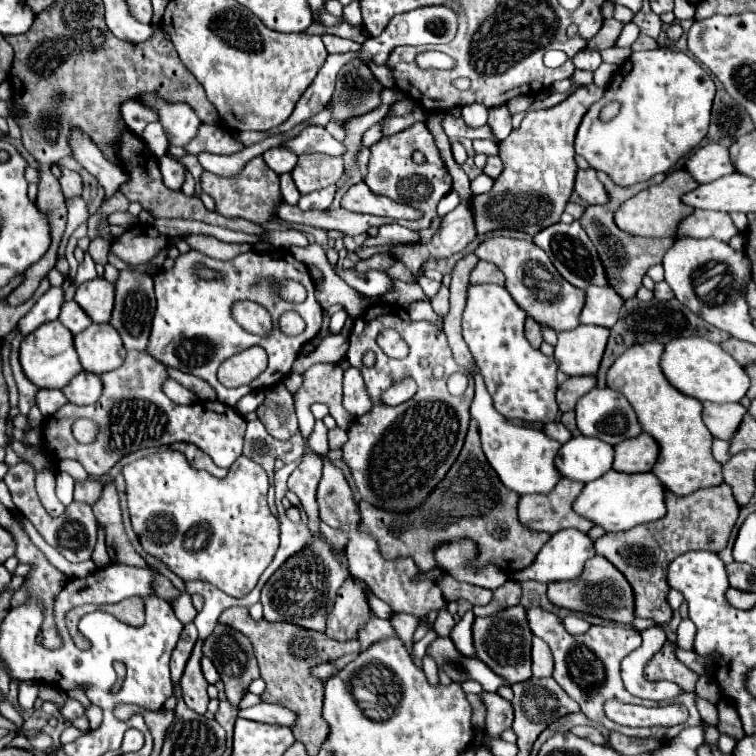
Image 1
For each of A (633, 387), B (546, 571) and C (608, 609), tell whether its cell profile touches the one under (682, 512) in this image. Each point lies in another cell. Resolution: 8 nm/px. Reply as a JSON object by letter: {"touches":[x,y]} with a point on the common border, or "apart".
{"A":{"touches":[694,491]},"B":{"touches":[594,548]},"C":{"touches":[625,577]}}

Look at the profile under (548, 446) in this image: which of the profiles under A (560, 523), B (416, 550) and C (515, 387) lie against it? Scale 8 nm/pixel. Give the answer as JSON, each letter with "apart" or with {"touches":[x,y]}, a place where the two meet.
{"A":{"touches":[541,493]},"B":{"touches":[489,462]},"C":{"touches":[490,394]}}

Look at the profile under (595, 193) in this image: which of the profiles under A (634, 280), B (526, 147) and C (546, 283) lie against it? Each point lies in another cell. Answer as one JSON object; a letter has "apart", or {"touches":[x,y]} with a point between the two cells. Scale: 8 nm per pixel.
{"A":{"touches":[605,191]},"B":{"touches":[574,179]},"C":"apart"}

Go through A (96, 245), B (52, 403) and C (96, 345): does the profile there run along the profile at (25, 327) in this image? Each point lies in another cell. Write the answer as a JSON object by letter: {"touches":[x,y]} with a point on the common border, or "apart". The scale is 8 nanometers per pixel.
{"A":"apart","B":"apart","C":"apart"}

